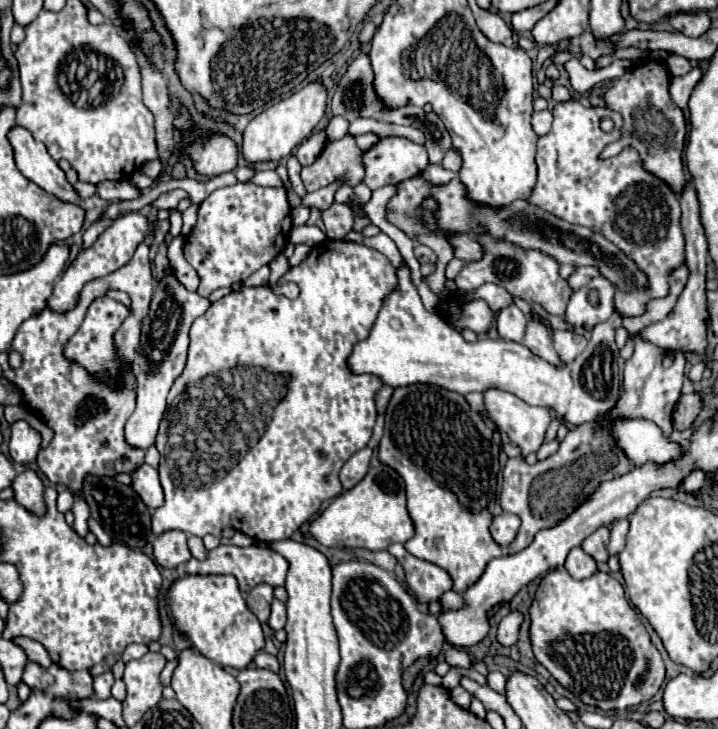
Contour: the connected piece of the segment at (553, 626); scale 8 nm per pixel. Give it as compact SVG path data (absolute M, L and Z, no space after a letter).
M558 568L552 570L552 572L548 572L548 574L544 574L544 576L542 576L542 582L540 582L538 590L536 590L536 596L534 596L534 600L532 600L532 606L530 606L530 642L532 642L532 652L534 652L536 660L538 660L566 690L570 690L570 692L572 692L578 700L582 700L584 704L596 706L596 708L600 708L600 710L604 710L604 712L608 712L608 710L624 710L624 708L636 706L636 704L640 704L640 702L646 702L646 700L650 700L650 698L660 690L660 686L662 686L662 682L664 682L664 662L662 662L662 656L660 656L660 652L656 650L656 646L650 642L650 634L646 632L646 628L644 628L644 624L640 622L638 614L630 608L622 584L620 584L614 576L610 576L610 574L596 572L594 576L584 578L584 580L574 580L566 570L558 570Z

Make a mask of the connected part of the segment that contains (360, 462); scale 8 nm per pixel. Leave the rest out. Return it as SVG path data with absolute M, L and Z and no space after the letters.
M362 448L346 460L346 464L340 470L340 482L342 482L344 490L350 490L366 476L370 456L372 456L372 448Z

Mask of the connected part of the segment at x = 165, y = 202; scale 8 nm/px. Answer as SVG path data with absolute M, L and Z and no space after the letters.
M175 189L170 192L166 192L166 194L160 194L160 198L154 202L154 206L156 208L176 208L178 206L178 202L180 200L184 200L184 198L188 198L188 194L182 189Z

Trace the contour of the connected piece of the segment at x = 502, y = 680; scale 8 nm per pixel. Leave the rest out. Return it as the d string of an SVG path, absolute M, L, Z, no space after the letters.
M490 672L488 674L488 686L492 690L496 690L498 694L506 692L506 676L502 672Z

